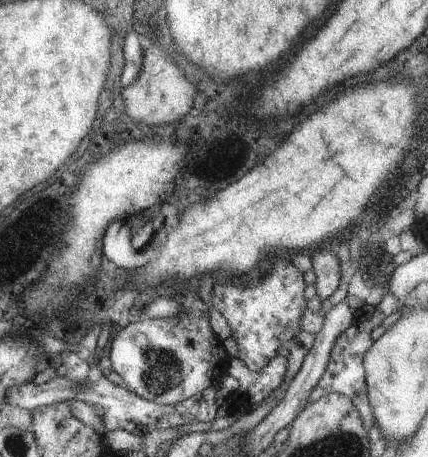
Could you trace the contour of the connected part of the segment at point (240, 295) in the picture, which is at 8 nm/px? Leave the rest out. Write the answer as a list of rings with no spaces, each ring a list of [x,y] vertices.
[[[287,260],[277,261],[272,271],[261,281],[232,278],[230,281],[216,282],[205,293],[207,302],[210,301],[210,305],[224,315],[230,326],[231,336],[236,340],[237,357],[251,372],[259,372],[277,356],[281,345],[288,345],[288,341],[301,330],[301,317],[307,308],[307,300],[304,298],[304,289],[307,286],[304,273]]]

